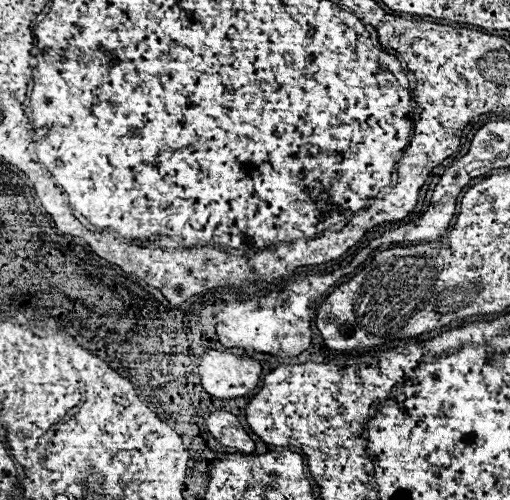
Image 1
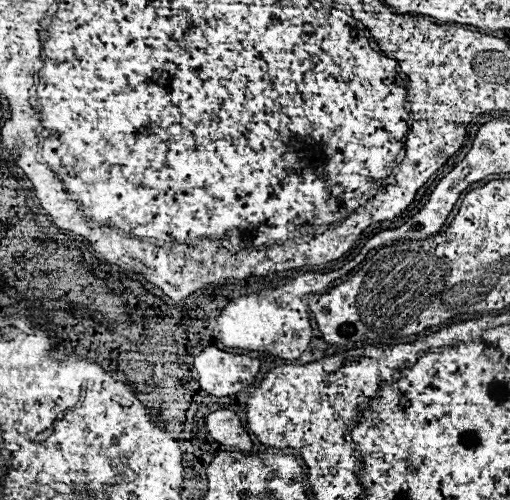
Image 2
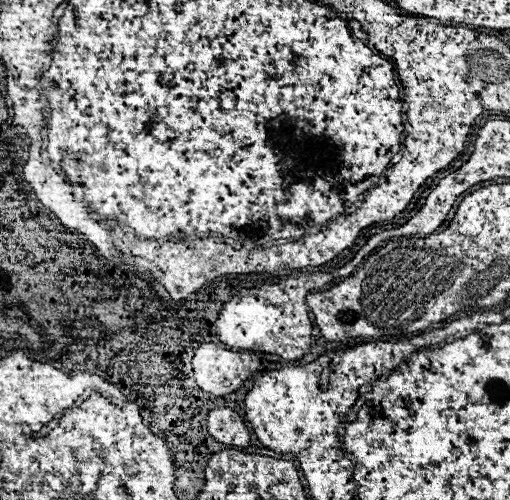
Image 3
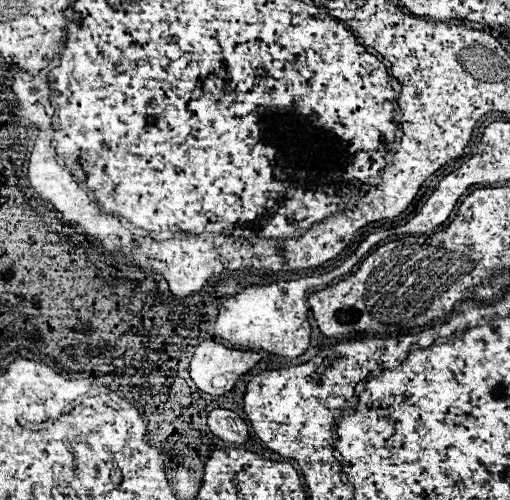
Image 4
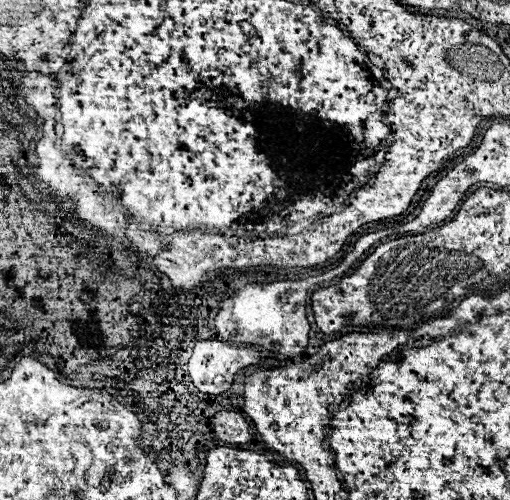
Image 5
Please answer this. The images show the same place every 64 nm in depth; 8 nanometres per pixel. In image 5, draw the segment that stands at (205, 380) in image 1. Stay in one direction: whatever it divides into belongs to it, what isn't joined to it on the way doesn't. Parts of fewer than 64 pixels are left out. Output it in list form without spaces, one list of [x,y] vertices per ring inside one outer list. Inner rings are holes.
[[[218,340],[196,342],[188,360],[192,384],[204,394],[222,394],[232,386],[238,370],[258,364],[260,354],[254,348],[228,346]]]

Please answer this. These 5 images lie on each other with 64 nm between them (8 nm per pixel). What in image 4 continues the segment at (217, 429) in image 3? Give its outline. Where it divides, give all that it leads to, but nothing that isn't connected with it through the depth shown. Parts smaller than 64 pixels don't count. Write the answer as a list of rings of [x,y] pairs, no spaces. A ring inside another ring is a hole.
[[[226,408],[212,410],[208,416],[208,426],[210,426],[212,434],[224,442],[244,444],[248,440],[246,422],[232,410],[226,410]]]

